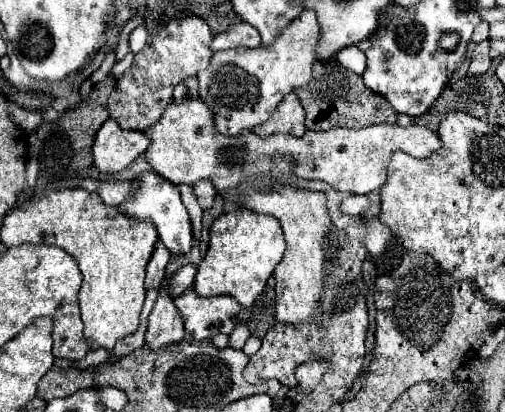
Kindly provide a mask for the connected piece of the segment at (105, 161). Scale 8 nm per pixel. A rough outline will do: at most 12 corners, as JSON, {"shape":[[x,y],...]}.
{"shape":[[108,119],[92,145],[94,165],[118,173],[150,139]]}

